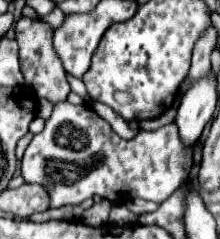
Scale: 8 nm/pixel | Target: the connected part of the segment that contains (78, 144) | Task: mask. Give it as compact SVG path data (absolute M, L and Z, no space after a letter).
M56 103L50 119L46 119L44 131L34 135L30 141L22 161L20 161L20 175L26 183L42 185L48 195L52 207L62 205L80 205L84 199L100 195L112 203L128 203L132 199L146 199L154 203L166 201L190 175L192 169L192 145L180 143L176 123L164 125L156 131L140 129L138 135L130 141L118 137L112 127L94 113L88 105L70 105L70 103Z

